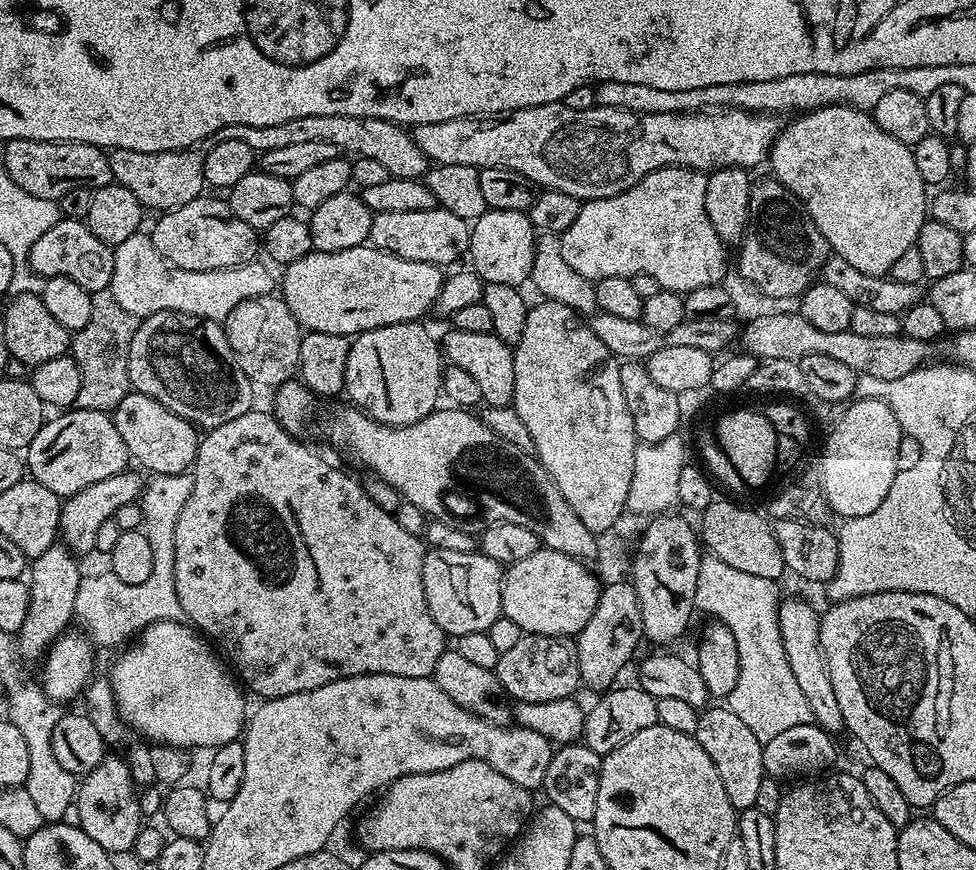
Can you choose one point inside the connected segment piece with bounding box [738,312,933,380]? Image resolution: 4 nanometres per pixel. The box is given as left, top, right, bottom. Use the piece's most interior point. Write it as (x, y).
(777, 334)

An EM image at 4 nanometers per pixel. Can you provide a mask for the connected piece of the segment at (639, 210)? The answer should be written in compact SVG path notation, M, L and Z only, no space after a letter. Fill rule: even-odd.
M659 168L642 182L630 186L614 198L598 198L581 203L578 218L574 218L570 230L559 233L562 255L573 270L578 270L593 282L602 278L650 274L658 278L658 286L671 292L686 294L698 290L698 286L714 286L725 278L728 256L723 240L714 234L710 218L706 218L706 182L708 176L696 168Z

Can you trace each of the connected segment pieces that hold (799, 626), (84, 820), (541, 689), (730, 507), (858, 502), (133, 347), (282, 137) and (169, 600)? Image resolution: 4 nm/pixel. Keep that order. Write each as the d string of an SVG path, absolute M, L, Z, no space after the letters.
M781 599L778 610L778 628L782 646L786 650L786 662L794 670L794 682L802 690L806 703L810 705L813 721L831 734L845 731L842 709L838 707L838 697L834 694L834 682L830 682L830 670L826 666L824 651L820 645L820 617L804 600Z
M105 758L91 774L83 777L78 784L75 804L81 819L78 827L90 834L90 838L94 838L102 850L109 854L131 853L134 838L138 838L142 827L142 817L138 789L132 783L130 770L123 759Z
M525 635L519 640L519 642L512 647L510 650L500 653L498 662L494 669L497 678L500 680L500 687L505 693L508 692L513 696L513 701L525 704L526 702L558 702L558 698L566 698L567 696L575 697L576 691L581 691L582 685L580 683L580 671L578 670L578 654L576 653L576 642L575 639L567 636L529 636Z
M713 499L712 504L699 513L698 535L711 555L722 558L722 562L726 562L726 566L734 566L734 570L774 581L779 581L780 575L785 575L782 546L778 546L776 529L767 515L759 516L752 508L743 508L732 500Z
M856 398L844 410L824 444L818 469L828 505L840 518L870 514L870 510L882 506L882 498L890 494L898 472L898 442L902 435L898 418L894 418L894 410L885 400Z
M159 312L145 316L137 323L134 342L130 342L128 377L135 391L154 398L166 406L166 410L178 414L178 418L186 418L200 430L222 426L222 422L231 422L254 408L254 385L239 369L223 327L217 321L192 316L189 312Z
M310 114L302 118L290 118L290 122L278 122L278 126L245 124L226 126L216 132L214 140L215 142L241 140L257 154L290 146L290 142L330 142L330 146L338 146L341 154L347 154L352 158L358 156L374 158L381 166L386 166L389 176L411 180L421 179L430 167L428 157L420 149L418 142L414 142L411 131L407 127L391 124L382 118L366 118L350 114Z
M187 471L152 474L147 478L138 503L144 519L142 530L146 538L150 538L150 551L154 554L154 570L150 570L150 578L146 578L146 582L127 585L126 590L120 590L124 592L104 592L102 585L91 584L88 578L84 578L74 598L74 617L88 624L86 635L97 649L119 649L154 622L185 619L182 602L178 602L174 590L174 526L178 526L178 514L182 514L182 506L186 506L186 498L190 498L190 490L194 490L194 475Z

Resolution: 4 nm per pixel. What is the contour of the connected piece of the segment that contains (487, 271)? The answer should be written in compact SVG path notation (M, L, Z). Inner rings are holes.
M489 210L471 225L467 255L472 256L471 271L485 284L520 286L531 277L536 249L536 228L527 212L518 210Z

